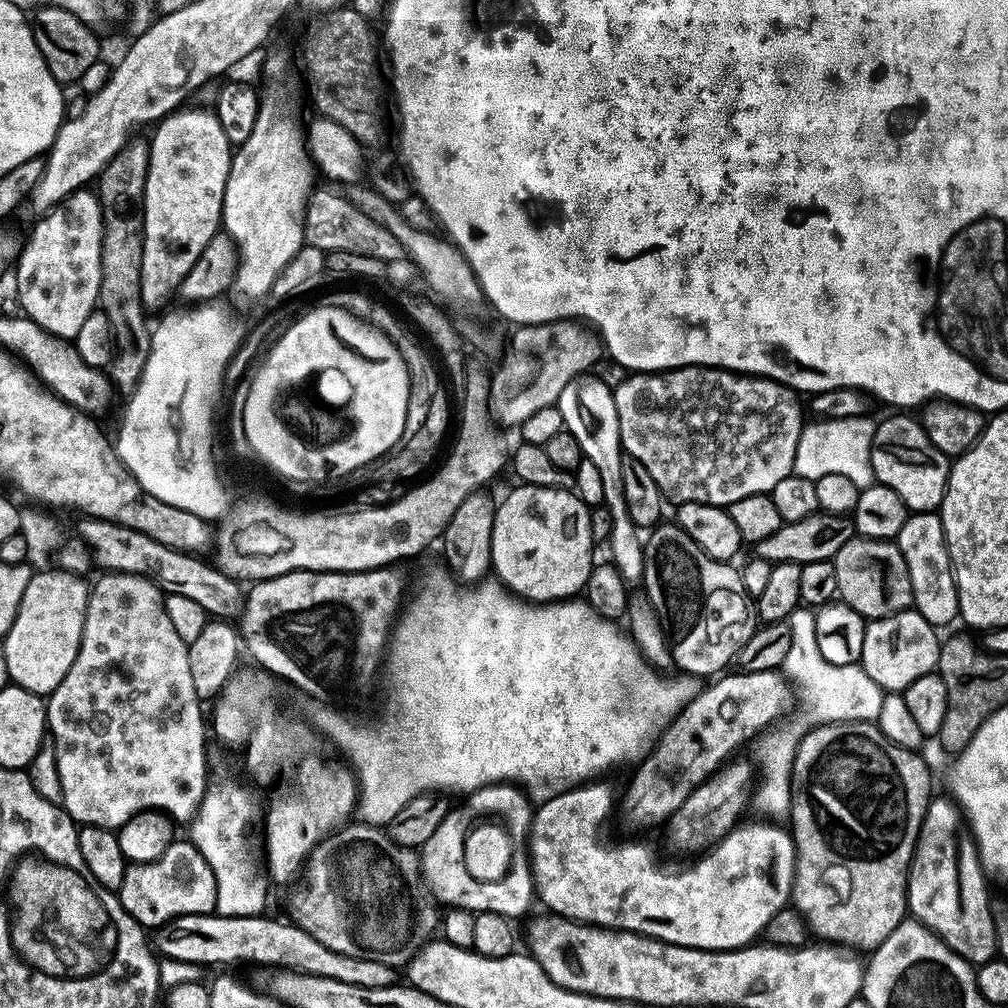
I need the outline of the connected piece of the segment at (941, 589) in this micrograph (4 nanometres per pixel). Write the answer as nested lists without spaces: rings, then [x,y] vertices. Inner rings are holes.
[[[936,512],[911,513],[894,543],[902,550],[902,558],[906,558],[906,570],[910,570],[915,612],[922,614],[922,618],[926,618],[926,622],[930,622],[937,630],[943,630],[947,624],[957,623],[960,615],[958,590],[939,515]]]

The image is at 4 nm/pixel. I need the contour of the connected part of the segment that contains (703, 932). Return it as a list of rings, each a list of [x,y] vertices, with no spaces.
[[[589,782],[587,784],[580,785],[579,788],[569,788],[568,791],[563,792],[562,794],[558,794],[554,798],[550,798],[549,800],[543,801],[539,805],[540,808],[537,810],[536,813],[532,816],[532,833],[528,836],[528,848],[532,851],[532,872],[530,871],[530,879],[534,885],[534,892],[535,895],[538,897],[538,900],[541,900],[542,903],[545,904],[546,907],[549,908],[549,913],[555,914],[557,917],[566,919],[566,920],[576,920],[579,924],[594,924],[598,928],[615,928],[618,932],[637,932],[639,936],[649,936],[650,938],[654,938],[655,940],[661,940],[662,942],[666,942],[667,944],[673,944],[674,946],[686,946],[687,948],[697,948],[698,950],[710,950],[711,952],[721,952],[722,950],[730,950],[731,948],[746,948],[749,947],[757,939],[756,936],[765,931],[767,929],[768,923],[772,921],[775,916],[784,908],[789,907],[791,898],[792,898],[792,883],[794,882],[794,870],[796,869],[796,847],[794,846],[794,842],[792,841],[792,834],[791,831],[787,827],[779,828],[779,823],[776,822],[764,822],[768,824],[744,824],[741,823],[739,826],[733,827],[731,830],[724,833],[723,836],[719,837],[707,849],[709,850],[708,853],[705,854],[704,857],[701,858],[700,861],[697,862],[693,868],[684,868],[681,872],[667,872],[664,868],[659,868],[656,865],[656,856],[654,853],[651,852],[650,849],[647,848],[644,844],[607,844],[606,841],[600,837],[600,827],[603,826],[604,823],[608,820],[608,815],[612,812],[612,792],[610,789],[607,788],[606,785],[600,784],[604,782]]]

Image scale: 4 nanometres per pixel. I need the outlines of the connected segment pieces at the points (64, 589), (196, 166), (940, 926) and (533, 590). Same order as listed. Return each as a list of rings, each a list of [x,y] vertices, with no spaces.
[[[52,566],[49,572],[33,571],[26,594],[22,594],[18,614],[2,638],[11,683],[47,698],[58,682],[66,678],[66,670],[74,666],[82,642],[82,626],[86,622],[90,595],[90,584],[86,580],[83,575],[65,572],[58,566]]]
[[[183,107],[166,115],[153,129],[148,153],[148,173],[144,191],[144,237],[142,238],[142,274],[140,275],[140,300],[145,309],[160,308],[177,293],[178,287],[188,277],[198,262],[202,250],[222,228],[224,191],[230,174],[234,146],[226,138],[213,111]]]
[[[951,798],[933,799],[924,815],[924,825],[916,839],[916,853],[912,855],[908,871],[908,912],[916,918],[925,915],[924,888],[928,888],[928,927],[974,966],[998,956],[993,901],[988,898],[984,884],[984,868],[980,865],[980,855],[976,853],[976,842],[962,823],[960,805]]]
[[[517,483],[516,489],[497,503],[492,531],[492,566],[495,579],[517,596],[537,603],[567,600],[581,595],[588,587],[588,579],[594,567],[592,560],[591,511],[580,501],[575,491],[550,486],[534,486]]]

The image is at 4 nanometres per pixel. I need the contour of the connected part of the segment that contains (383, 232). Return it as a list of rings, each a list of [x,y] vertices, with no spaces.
[[[313,191],[308,206],[304,210],[304,238],[325,254],[329,252],[349,252],[359,256],[373,256],[379,260],[403,260],[406,251],[399,238],[386,226],[371,216],[363,207],[351,204],[336,192]]]

